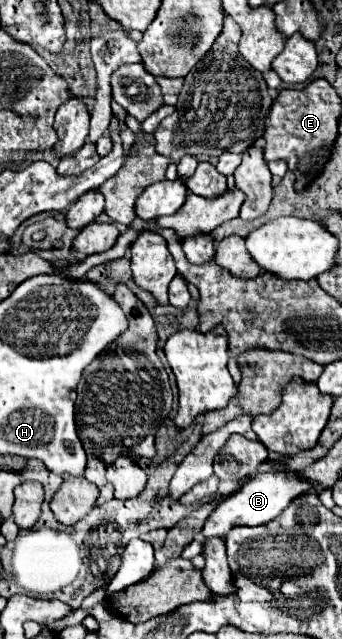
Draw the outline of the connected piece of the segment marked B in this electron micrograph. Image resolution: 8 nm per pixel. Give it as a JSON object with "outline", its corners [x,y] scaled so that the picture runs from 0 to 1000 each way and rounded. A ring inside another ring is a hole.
{"outline":[[[778,726],[778,739],[760,739],[754,745],[743,748],[719,748],[702,761],[702,767],[667,779],[649,779],[632,792],[632,798],[608,808],[596,826],[591,826],[591,836],[596,842],[655,842],[673,826],[684,823],[766,823],[778,817],[789,817],[795,811],[807,811],[860,779],[895,773],[912,757],[883,751],[877,745],[865,742],[848,742],[848,739],[830,739],[830,736],[807,736],[795,732],[789,726]]]}

